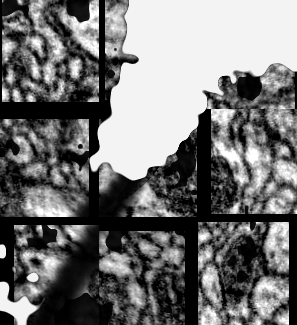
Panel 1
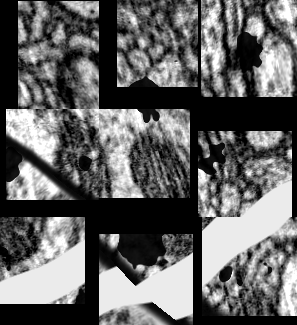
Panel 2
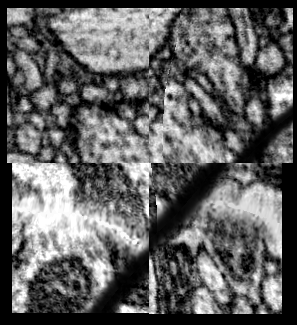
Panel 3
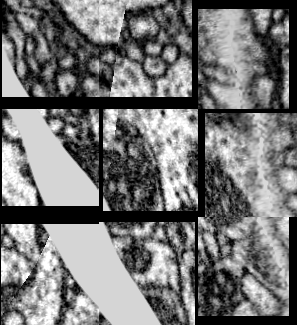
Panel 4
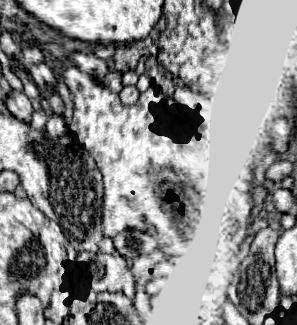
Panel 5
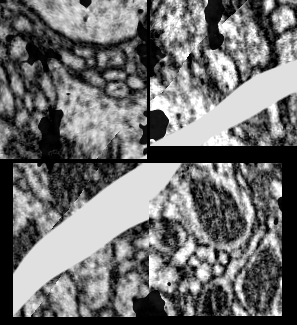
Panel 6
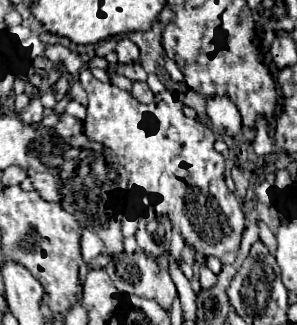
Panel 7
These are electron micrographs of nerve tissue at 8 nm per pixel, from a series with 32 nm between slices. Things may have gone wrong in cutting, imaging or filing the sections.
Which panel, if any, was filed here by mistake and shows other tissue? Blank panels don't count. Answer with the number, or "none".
none

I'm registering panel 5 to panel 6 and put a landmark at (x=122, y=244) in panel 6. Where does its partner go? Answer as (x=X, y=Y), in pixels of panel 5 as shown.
(x=72, y=247)

